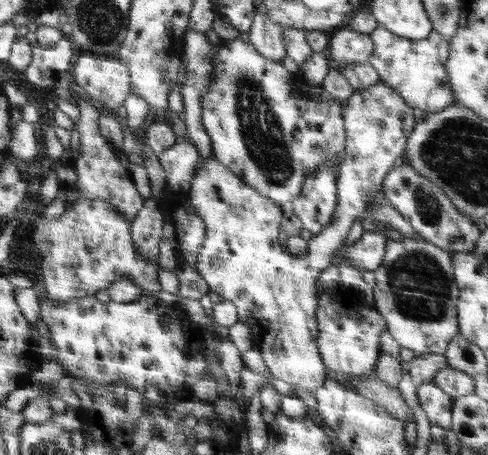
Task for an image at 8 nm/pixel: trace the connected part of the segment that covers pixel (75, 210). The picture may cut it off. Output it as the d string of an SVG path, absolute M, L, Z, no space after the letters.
M76 199L70 205L70 209L64 211L56 221L42 220L36 228L36 236L33 237L32 242L36 245L38 256L42 258L38 274L42 276L48 298L56 303L95 297L98 291L109 289L109 286L118 280L134 282L143 292L163 295L158 279L158 270L162 268L158 265L158 260L150 261L149 258L137 253L133 244L131 221L121 216L112 204L105 200Z

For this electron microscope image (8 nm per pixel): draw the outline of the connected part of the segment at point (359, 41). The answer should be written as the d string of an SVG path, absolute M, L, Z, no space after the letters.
M343 25L329 32L326 54L331 69L342 70L344 64L366 63L373 53L373 42L364 34Z

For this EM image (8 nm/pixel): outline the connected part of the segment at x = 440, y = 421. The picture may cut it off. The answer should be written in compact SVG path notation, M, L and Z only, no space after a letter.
M433 380L418 387L420 407L430 424L437 424L445 430L451 428L451 410L454 401Z

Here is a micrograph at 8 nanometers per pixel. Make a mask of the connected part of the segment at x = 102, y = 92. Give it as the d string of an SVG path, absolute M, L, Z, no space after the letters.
M80 52L74 64L75 84L88 99L99 100L104 107L114 111L131 94L130 70L116 55Z

